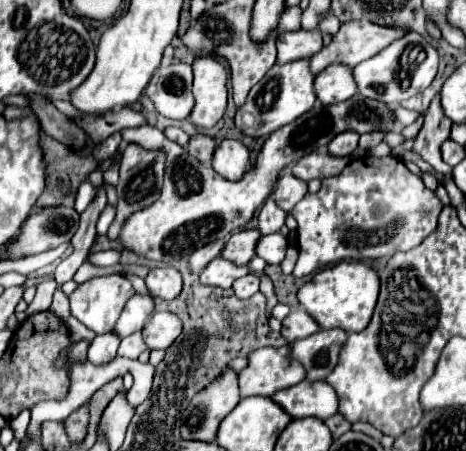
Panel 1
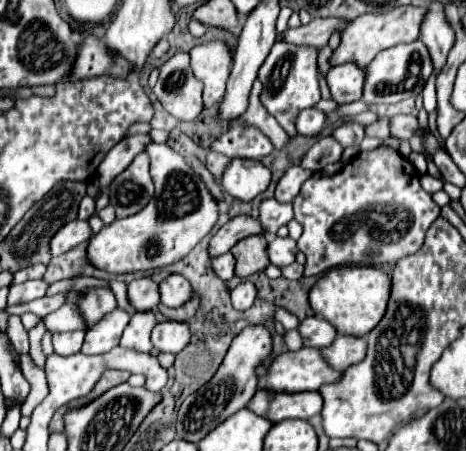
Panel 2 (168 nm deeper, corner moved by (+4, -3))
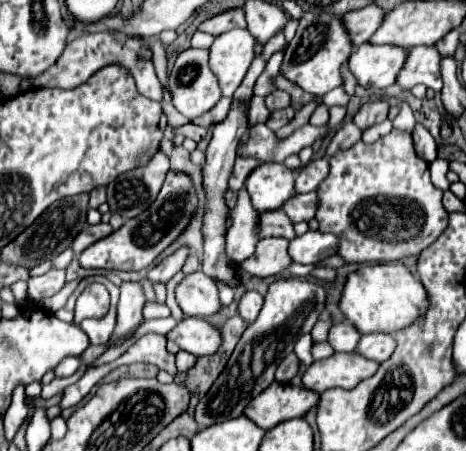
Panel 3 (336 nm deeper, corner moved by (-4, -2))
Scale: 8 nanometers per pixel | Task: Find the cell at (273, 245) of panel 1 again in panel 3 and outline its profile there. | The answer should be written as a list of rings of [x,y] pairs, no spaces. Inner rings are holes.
[[[306,232],[290,242],[290,256],[300,264],[316,264],[338,252],[338,236],[324,232]]]

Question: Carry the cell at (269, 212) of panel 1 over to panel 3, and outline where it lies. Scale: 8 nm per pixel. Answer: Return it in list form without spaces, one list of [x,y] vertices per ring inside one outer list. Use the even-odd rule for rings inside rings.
[[[308,192],[308,194],[298,194],[294,196],[286,206],[284,212],[288,214],[290,220],[294,222],[302,222],[302,220],[312,220],[318,208],[318,194],[316,192]]]

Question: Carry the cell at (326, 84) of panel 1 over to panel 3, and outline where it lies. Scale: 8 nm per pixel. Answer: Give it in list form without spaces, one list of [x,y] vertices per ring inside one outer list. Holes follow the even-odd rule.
[[[362,44],[352,56],[350,56],[350,62],[348,62],[348,68],[350,72],[356,76],[358,84],[366,86],[366,88],[386,88],[386,86],[392,86],[398,78],[398,72],[404,68],[406,64],[406,58],[408,58],[408,52],[404,48],[398,48],[398,46],[390,46],[390,44],[382,44],[382,46],[376,46],[376,44]]]

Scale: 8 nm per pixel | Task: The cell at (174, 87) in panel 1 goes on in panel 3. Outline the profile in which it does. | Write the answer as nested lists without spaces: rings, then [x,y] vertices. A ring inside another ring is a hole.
[[[188,48],[188,50],[180,52],[168,80],[170,80],[170,88],[172,88],[172,102],[174,102],[176,110],[182,112],[186,118],[202,116],[204,112],[214,108],[216,102],[222,98],[218,78],[214,76],[214,72],[210,70],[210,64],[208,64],[208,50]]]

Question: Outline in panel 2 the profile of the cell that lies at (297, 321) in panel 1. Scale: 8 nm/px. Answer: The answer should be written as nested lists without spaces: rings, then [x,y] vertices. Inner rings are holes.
[[[316,315],[302,319],[298,323],[298,331],[304,339],[304,345],[306,347],[316,347],[316,349],[320,349],[324,345],[330,345],[336,337],[336,329],[328,321],[324,321],[322,317],[316,317]]]

